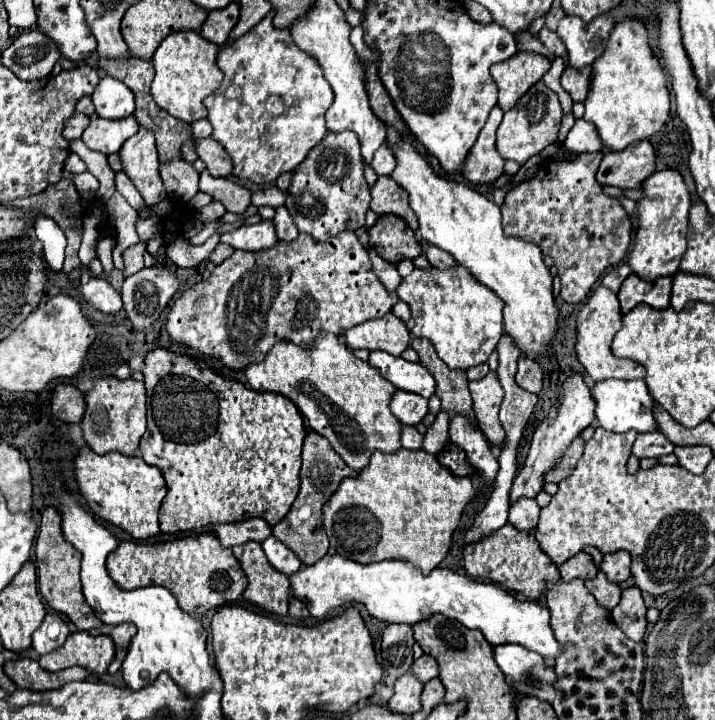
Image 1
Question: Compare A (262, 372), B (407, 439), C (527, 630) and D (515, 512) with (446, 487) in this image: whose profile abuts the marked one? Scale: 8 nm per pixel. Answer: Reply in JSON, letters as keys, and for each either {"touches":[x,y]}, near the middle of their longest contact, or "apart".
{"A":{"touches":[375,451]},"B":{"touches":[410,448]},"C":{"touches":[388,559]},"D":"apart"}

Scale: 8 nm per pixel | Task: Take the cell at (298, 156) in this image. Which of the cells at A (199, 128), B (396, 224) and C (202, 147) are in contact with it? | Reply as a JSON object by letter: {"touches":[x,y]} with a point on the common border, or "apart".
{"A":{"touches":[211,126]},"B":"apart","C":{"touches":[226,153]}}

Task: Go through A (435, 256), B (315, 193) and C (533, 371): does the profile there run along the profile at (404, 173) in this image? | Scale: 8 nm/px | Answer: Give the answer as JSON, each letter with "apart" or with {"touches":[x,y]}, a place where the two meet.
{"A":{"touches":[441,249]},"B":"apart","C":{"touches":[528,357]}}

